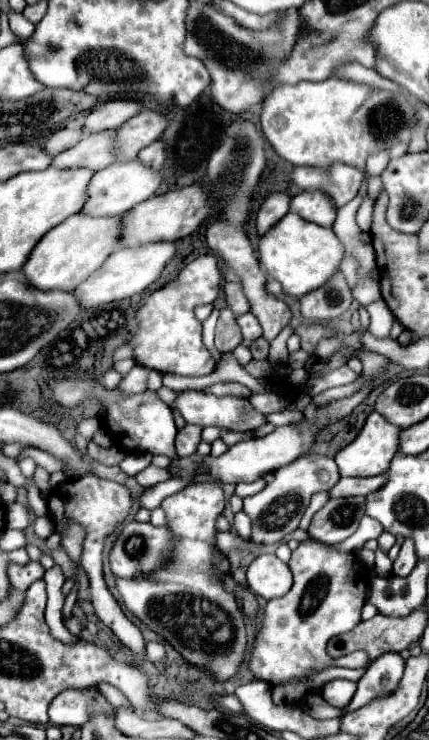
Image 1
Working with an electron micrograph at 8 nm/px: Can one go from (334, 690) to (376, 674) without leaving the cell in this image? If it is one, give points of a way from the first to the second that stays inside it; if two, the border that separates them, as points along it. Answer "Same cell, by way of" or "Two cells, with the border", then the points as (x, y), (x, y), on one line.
Two cells, with the border (343, 709), (350, 703), (350, 700), (352, 700), (352, 698), (354, 697), (354, 694), (357, 690), (357, 683)

